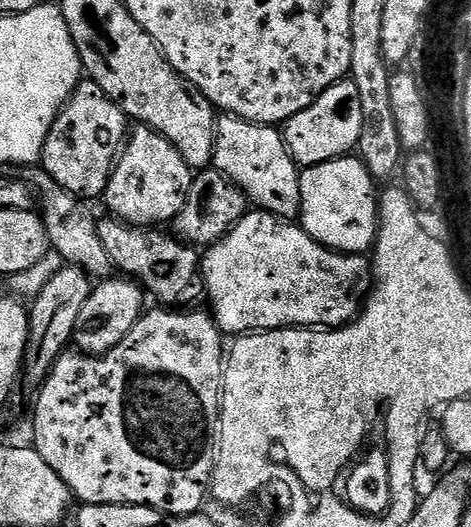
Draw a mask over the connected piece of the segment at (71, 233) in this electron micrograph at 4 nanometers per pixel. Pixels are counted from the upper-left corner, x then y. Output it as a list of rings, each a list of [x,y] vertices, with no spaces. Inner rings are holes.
[[[42,166],[24,167],[21,178],[26,184],[30,184],[36,193],[41,194],[41,215],[45,222],[45,230],[49,234],[51,248],[55,253],[70,267],[81,269],[96,281],[102,282],[108,279],[113,272],[111,259],[109,254],[105,254],[101,240],[97,238],[97,216],[87,209],[90,208],[88,201],[75,196],[69,190],[60,188]]]

